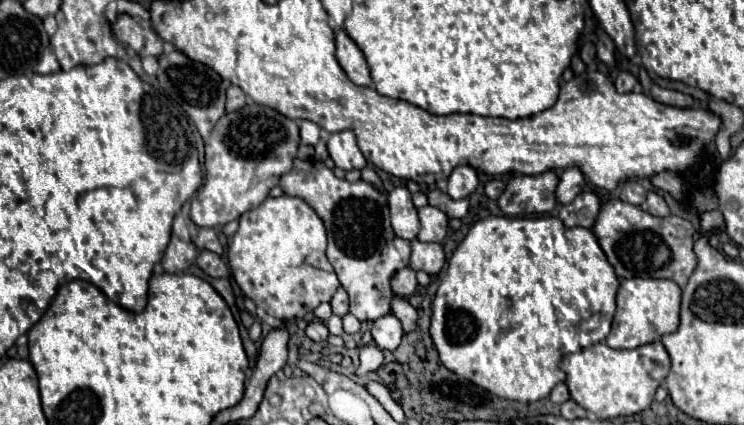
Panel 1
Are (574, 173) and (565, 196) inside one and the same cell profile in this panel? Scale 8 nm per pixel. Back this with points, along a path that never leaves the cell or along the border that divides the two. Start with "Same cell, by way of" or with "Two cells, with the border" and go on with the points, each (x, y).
Same cell, by way of (562, 192)

